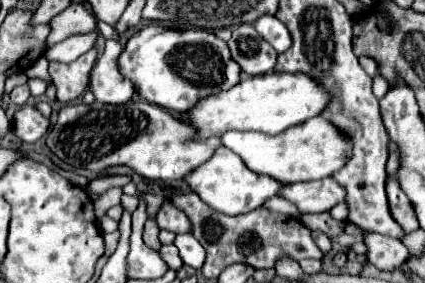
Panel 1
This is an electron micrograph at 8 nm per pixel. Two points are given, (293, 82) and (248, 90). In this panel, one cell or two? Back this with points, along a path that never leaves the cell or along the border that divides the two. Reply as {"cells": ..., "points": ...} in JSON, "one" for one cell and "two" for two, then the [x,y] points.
{"cells":"one","points":[[270,86]]}

